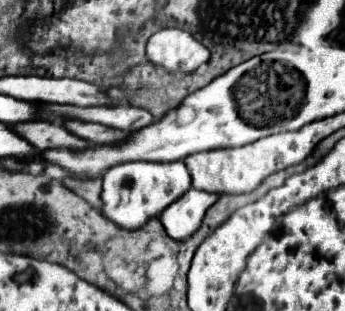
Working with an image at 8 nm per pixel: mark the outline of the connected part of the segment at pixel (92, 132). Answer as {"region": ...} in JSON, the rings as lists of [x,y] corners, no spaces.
{"region":[[[68,120],[68,122],[64,122],[64,126],[72,134],[76,134],[76,136],[80,136],[80,138],[84,138],[84,140],[96,144],[96,146],[98,144],[102,146],[104,142],[124,142],[124,138],[128,138],[128,132],[108,128],[108,126],[102,126],[102,124],[92,124],[92,122],[80,122],[80,120],[72,122],[72,120]]]}

